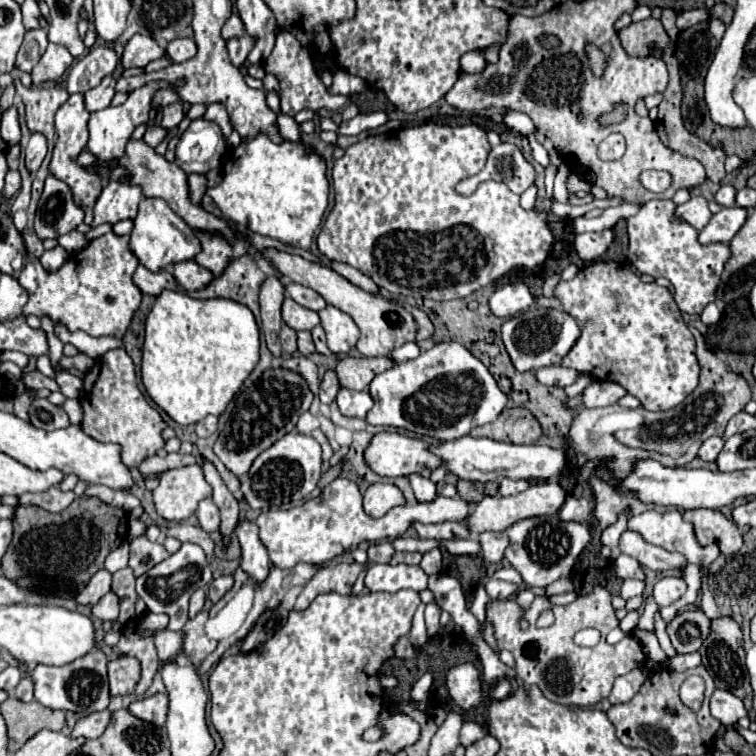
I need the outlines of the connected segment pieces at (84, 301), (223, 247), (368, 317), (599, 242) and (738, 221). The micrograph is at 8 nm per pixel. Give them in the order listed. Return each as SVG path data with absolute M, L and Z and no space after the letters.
M108 232L92 240L74 258L68 258L66 264L56 272L44 270L38 258L28 256L28 262L18 276L18 282L30 294L22 314L36 314L38 318L48 316L54 324L62 324L70 332L82 330L90 336L122 338L142 300L142 292L132 282L132 274L140 262L130 250L128 240L128 236Z
M194 230L200 240L202 250L196 254L196 262L208 268L212 274L220 276L226 264L232 260L232 246L230 242L222 242L218 234L202 234L202 230Z
M264 248L260 254L276 272L282 274L282 280L304 284L304 286L316 290L328 304L350 314L352 320L356 322L356 326L360 328L360 340L358 340L356 348L360 350L362 356L390 356L392 350L396 350L398 346L412 342L416 338L416 320L408 310L404 310L402 306L398 306L382 296L376 296L376 294L370 294L370 292L358 288L356 284L352 284L350 280L346 280L332 268L318 264L318 262L310 262L296 254L276 250L276 248Z
M612 230L604 232L590 232L590 234L576 234L574 248L582 260L596 260L602 256L612 242Z
M730 206L730 208L722 208L718 214L714 214L710 218L710 222L700 230L698 234L698 242L702 244L714 244L714 242L730 242L738 230L742 228L742 224L746 222L748 210L740 208L740 206Z

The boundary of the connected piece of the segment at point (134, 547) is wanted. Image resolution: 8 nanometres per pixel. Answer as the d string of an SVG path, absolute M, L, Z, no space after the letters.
M138 536L130 540L130 568L134 576L146 574L146 570L154 568L158 562L166 560L170 554L158 542L150 542L146 536Z

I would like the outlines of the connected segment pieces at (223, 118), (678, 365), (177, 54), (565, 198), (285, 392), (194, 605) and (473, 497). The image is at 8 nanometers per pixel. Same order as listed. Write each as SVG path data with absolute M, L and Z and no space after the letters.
M210 104L210 106L206 106L204 118L216 122L216 124L222 128L222 134L224 134L226 138L230 136L232 124L230 124L230 116L226 114L226 108L224 108L224 106L220 106L220 104Z
M592 262L584 266L574 280L560 282L554 290L564 310L582 324L582 336L562 360L562 366L594 374L598 380L622 384L628 394L636 396L646 410L670 410L678 406L698 386L698 362L694 354L694 336L682 320L668 288L654 282L642 282L626 264Z
M174 38L166 46L166 54L172 58L172 62L186 62L196 56L196 44L192 38Z
M560 164L558 174L556 174L556 180L554 180L554 194L552 194L552 196L554 196L554 200L564 202L564 204L568 204L568 202L570 202L570 192L564 188L566 172L568 172L568 166L566 166L566 164Z
M286 368L266 370L252 386L238 394L234 412L214 444L216 456L240 478L250 470L250 462L254 462L262 450L270 448L278 438L292 432L298 418L310 408L312 400L314 394L302 374Z
M196 590L196 592L192 594L192 598L190 598L190 610L188 610L188 618L194 618L194 616L196 616L196 614L202 610L204 600L206 600L204 590Z
M458 480L456 488L458 488L458 494L460 494L460 496L462 496L464 500L472 502L472 504L478 504L478 502L480 502L480 500L484 498L485 492L482 492L482 490L478 490L474 482L466 482L466 480Z

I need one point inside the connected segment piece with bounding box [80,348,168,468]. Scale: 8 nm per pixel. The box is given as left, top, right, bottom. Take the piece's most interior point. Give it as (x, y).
(115, 410)

